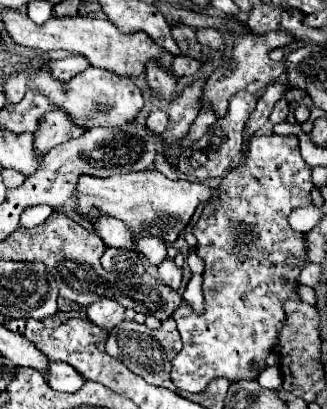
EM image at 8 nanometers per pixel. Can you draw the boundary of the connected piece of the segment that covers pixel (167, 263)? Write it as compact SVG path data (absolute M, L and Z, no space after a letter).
M164 259L160 265L158 265L158 277L162 279L164 285L168 285L170 289L178 291L180 283L182 283L182 269L178 269L174 265L174 259Z

